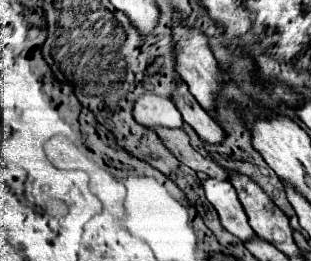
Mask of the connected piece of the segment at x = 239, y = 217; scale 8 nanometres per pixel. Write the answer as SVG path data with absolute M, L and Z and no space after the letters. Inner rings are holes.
M206 178L206 180L202 180L202 188L204 188L204 194L206 194L208 202L216 208L222 226L230 234L234 234L242 242L256 236L254 230L248 226L246 214L240 206L236 190L232 188L230 182L216 180L216 178Z

